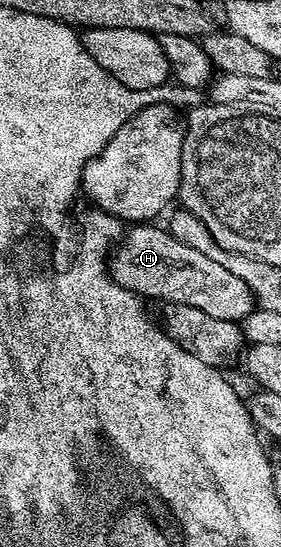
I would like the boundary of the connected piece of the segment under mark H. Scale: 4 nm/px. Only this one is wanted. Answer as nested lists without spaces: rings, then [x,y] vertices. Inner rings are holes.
[[[159,224],[132,225],[114,247],[109,269],[112,279],[117,284],[121,284],[126,290],[132,290],[147,300],[160,298],[163,304],[189,305],[192,308],[201,309],[208,316],[238,324],[257,309],[257,295],[251,291],[249,284],[245,284],[245,280],[241,280],[241,276],[233,276],[230,265],[220,260],[209,260],[205,252],[197,252],[197,248],[189,248],[189,244],[181,244],[181,240],[171,235],[170,229],[163,227],[162,230],[155,225]]]

